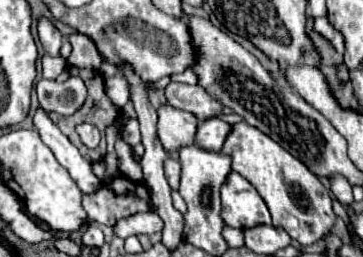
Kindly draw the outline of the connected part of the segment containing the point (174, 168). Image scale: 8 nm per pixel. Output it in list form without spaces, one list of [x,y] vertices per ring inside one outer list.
[[[167,159],[165,161],[165,177],[167,177],[171,189],[177,191],[179,189],[179,177],[181,177],[181,165],[179,165],[179,161],[175,161],[175,159]]]

